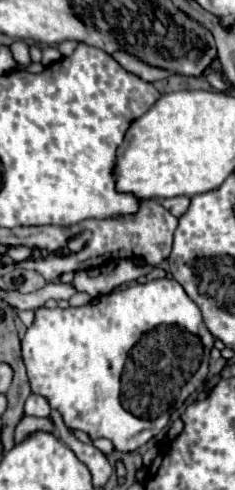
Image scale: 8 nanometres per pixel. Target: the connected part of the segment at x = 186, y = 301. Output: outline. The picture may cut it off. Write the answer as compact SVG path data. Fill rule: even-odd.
M165 277L165 279L155 279L155 281L149 281L149 283L143 283L143 285L137 283L137 285L131 285L123 291L115 291L115 293L109 293L109 295L99 295L83 307L67 307L67 309L39 307L35 311L33 325L27 329L27 333L21 341L21 347L23 347L23 363L27 367L27 377L29 377L29 383L31 383L31 391L45 397L49 401L51 409L61 413L61 417L63 417L63 421L69 429L85 431L91 439L105 437L105 439L113 441L117 451L135 451L141 445L145 445L151 437L155 437L155 433L159 433L167 425L167 421L171 417L171 411L179 409L185 403L185 399L205 381L213 341L215 339L209 333L209 329L205 327L199 307L189 299L185 289L175 279Z

